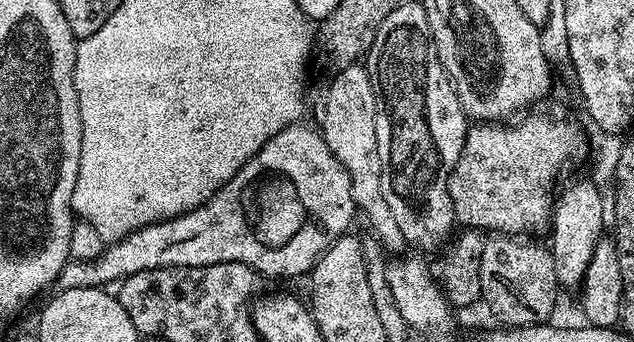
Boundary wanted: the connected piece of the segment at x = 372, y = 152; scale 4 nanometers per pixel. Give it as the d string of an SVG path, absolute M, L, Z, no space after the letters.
M360 62L347 64L335 74L337 76L333 78L332 85L324 96L324 141L350 174L350 186L357 209L372 223L373 230L377 232L373 233L380 243L389 253L403 253L406 248L404 235L402 230L398 230L398 222L394 222L394 214L390 214L390 206L386 206L386 198L382 198L384 167L378 154L376 95L372 79L367 67Z

